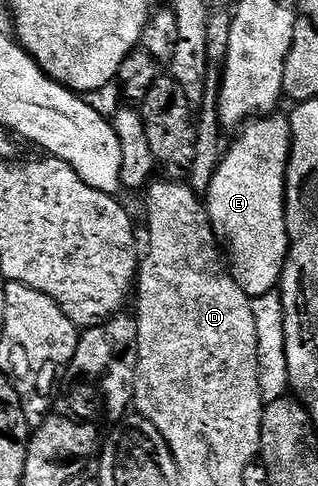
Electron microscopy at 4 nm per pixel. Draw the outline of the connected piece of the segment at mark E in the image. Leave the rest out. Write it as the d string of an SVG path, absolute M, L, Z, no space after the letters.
M271 114L266 118L256 118L248 120L242 125L239 137L230 144L222 153L219 164L215 168L213 174L213 182L209 186L209 190L205 193L205 207L207 216L211 219L211 228L215 231L215 236L219 240L220 245L225 249L225 260L229 265L231 276L237 282L237 286L241 286L241 290L246 296L258 297L276 291L282 278L283 267L287 258L287 219L285 218L285 202L287 201L287 163L289 162L289 154L291 153L291 122L286 115Z

